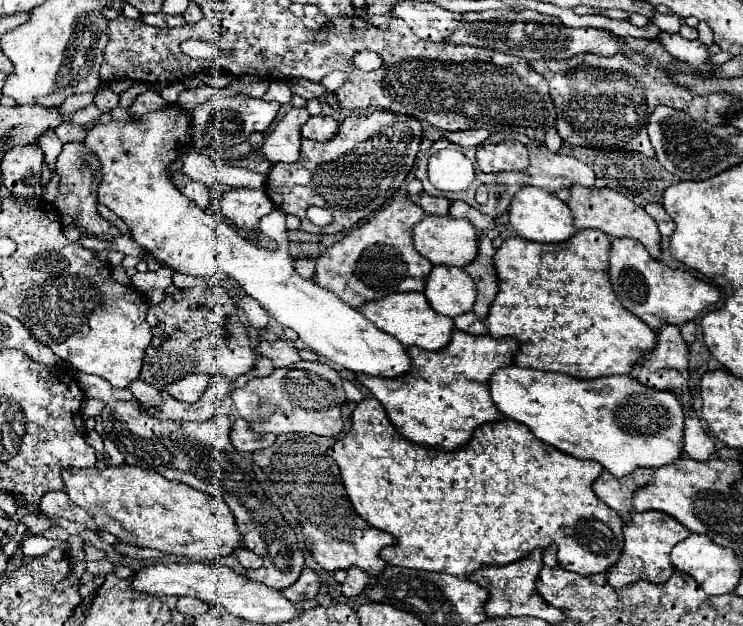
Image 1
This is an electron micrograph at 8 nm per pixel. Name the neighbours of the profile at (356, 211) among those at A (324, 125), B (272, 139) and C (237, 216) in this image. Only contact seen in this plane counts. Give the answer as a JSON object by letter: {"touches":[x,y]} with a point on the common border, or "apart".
{"A":{"touches":[320,140]},"B":{"touches":[291,161]},"C":{"touches":[269,198]}}

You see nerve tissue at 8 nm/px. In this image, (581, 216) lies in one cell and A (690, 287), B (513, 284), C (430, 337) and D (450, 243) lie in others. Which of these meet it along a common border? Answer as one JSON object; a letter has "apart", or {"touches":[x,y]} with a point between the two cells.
{"A":{"touches":[640,243]},"B":{"touches":[596,229]},"C":"apart","D":"apart"}

